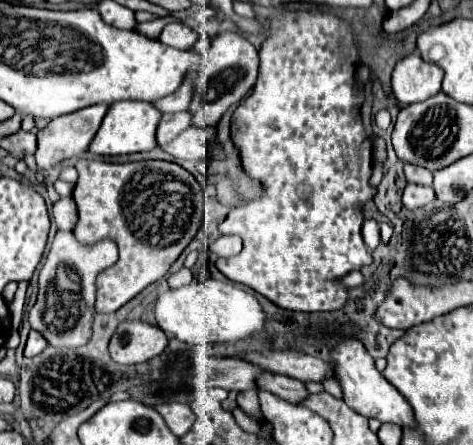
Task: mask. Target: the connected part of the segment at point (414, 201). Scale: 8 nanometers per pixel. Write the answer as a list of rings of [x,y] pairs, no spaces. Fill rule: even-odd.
[[[407,183],[405,191],[403,191],[403,203],[407,209],[425,207],[425,205],[431,205],[433,201],[435,201],[435,191],[431,187]]]

